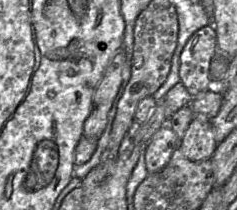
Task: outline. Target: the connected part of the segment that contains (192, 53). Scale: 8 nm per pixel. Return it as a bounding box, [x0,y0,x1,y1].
[179,24,217,97]

